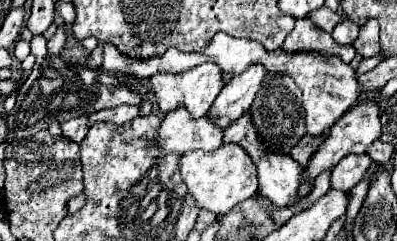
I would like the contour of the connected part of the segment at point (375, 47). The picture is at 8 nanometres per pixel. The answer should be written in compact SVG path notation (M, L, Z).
M368 19L362 27L360 27L360 35L358 39L352 43L354 49L362 55L362 57L372 57L380 53L380 41L378 41L378 21L376 19Z

